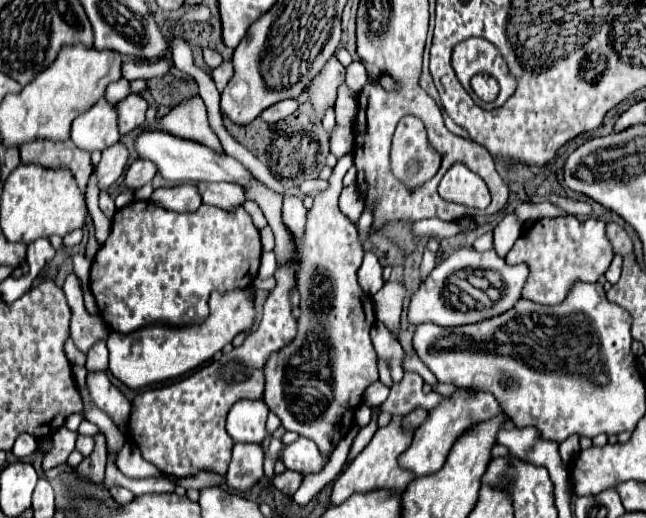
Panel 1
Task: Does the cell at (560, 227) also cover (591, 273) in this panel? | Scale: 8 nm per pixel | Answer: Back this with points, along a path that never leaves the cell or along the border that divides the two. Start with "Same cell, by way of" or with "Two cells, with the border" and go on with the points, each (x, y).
Same cell, by way of (571, 249)

